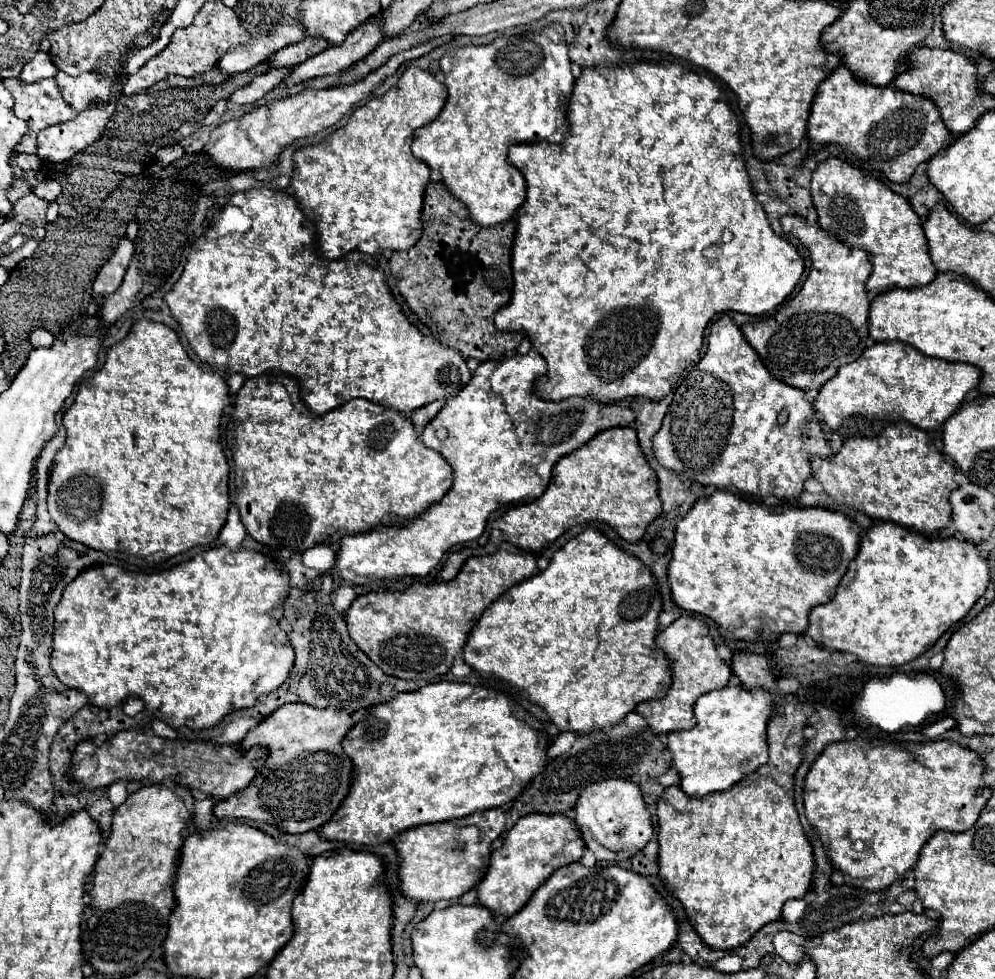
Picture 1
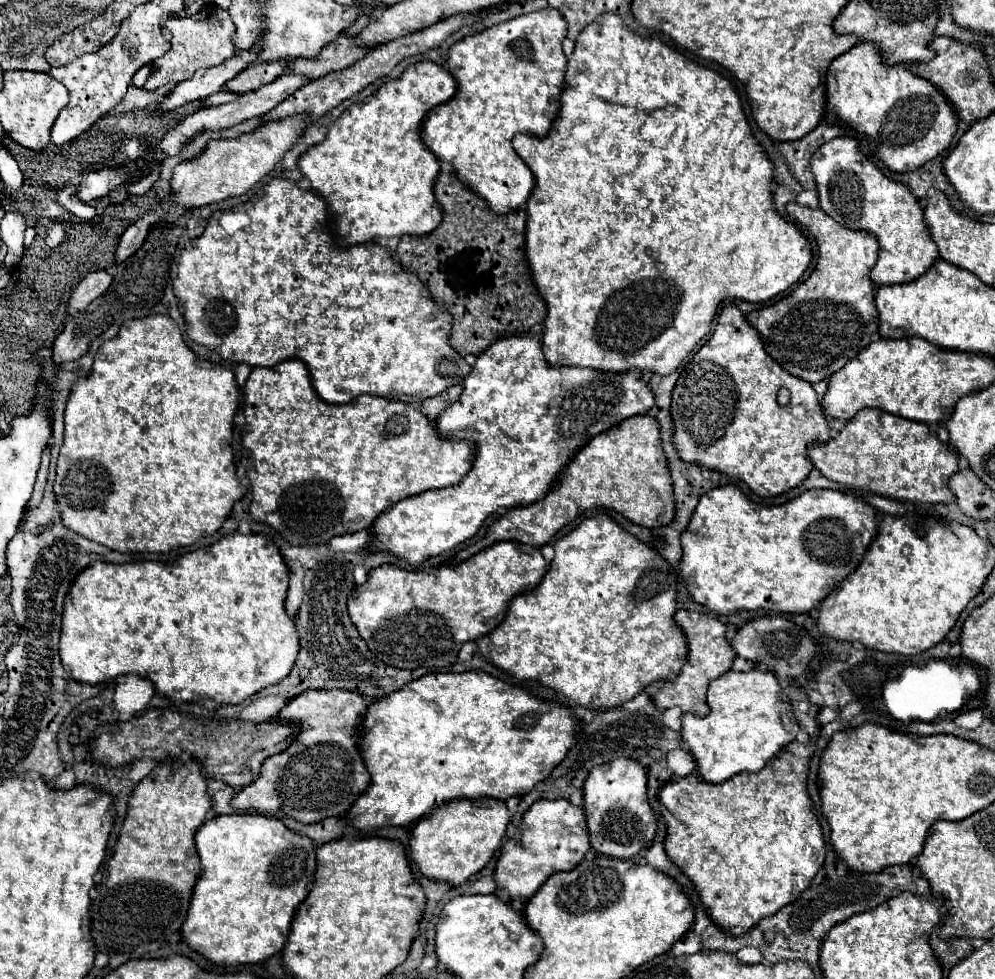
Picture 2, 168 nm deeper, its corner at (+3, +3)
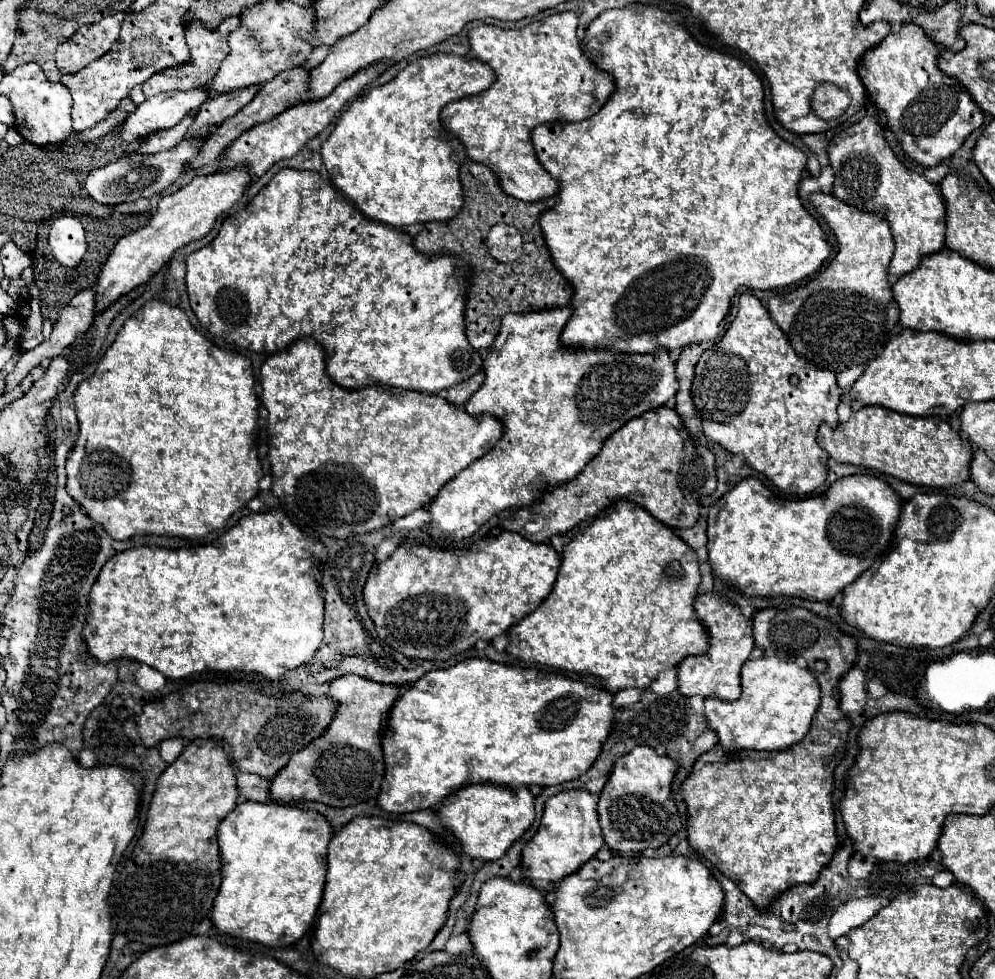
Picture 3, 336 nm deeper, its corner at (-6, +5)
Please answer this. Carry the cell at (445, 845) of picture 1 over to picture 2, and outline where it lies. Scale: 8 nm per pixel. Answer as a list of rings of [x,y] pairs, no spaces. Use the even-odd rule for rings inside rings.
[[[464,799],[452,801],[420,819],[410,833],[410,855],[420,873],[434,883],[448,883],[450,887],[464,885],[472,875],[480,873],[492,859],[494,851],[508,829],[510,813],[500,799]]]

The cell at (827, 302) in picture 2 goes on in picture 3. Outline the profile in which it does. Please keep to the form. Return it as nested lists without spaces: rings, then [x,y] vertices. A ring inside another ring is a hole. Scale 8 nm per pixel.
[[[813,193],[809,201],[833,229],[839,241],[839,253],[817,277],[809,279],[805,285],[795,287],[787,295],[775,295],[769,301],[769,313],[777,321],[777,325],[785,331],[793,349],[801,357],[813,361],[817,367],[825,367],[825,369],[839,373],[847,367],[867,363],[873,357],[877,357],[883,345],[887,343],[887,337],[891,339],[899,325],[899,307],[893,297],[893,289],[887,281],[889,279],[887,269],[895,251],[895,243],[893,243],[891,229],[883,211],[873,211],[873,213],[861,211],[837,199],[831,193]]]

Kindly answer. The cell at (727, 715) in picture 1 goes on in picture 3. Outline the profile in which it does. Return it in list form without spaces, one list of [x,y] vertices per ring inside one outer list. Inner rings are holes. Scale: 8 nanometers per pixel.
[[[781,657],[749,659],[741,671],[743,693],[737,701],[725,703],[723,699],[705,699],[705,717],[709,729],[719,735],[723,751],[781,751],[799,743],[811,725],[819,707],[819,683],[809,669],[801,669]]]

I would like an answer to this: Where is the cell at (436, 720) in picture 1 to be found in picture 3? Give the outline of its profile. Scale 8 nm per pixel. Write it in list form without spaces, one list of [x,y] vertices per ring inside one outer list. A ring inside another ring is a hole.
[[[479,657],[461,661],[449,669],[429,671],[411,689],[407,689],[393,705],[389,729],[387,729],[387,735],[383,737],[385,777],[381,783],[381,795],[379,795],[377,803],[381,809],[385,809],[389,813],[411,813],[411,811],[421,811],[421,809],[433,809],[455,789],[463,789],[465,785],[473,785],[473,783],[481,783],[481,781],[497,783],[503,787],[519,787],[519,785],[545,787],[545,785],[559,785],[559,783],[577,779],[593,765],[593,761],[601,753],[601,747],[605,745],[605,739],[609,737],[609,727],[613,727],[613,715],[615,715],[613,697],[615,695],[609,695],[609,691],[605,691],[605,689],[597,689],[593,685],[587,685],[583,681],[577,681],[577,679],[571,679],[571,677],[565,677],[559,673],[547,673],[547,671],[541,671],[535,667],[503,665],[503,663],[495,663],[491,659],[479,659]]]

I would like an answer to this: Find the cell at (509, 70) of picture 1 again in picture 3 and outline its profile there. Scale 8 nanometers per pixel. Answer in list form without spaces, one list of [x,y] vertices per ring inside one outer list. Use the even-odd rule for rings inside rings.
[[[565,11],[565,13],[549,15],[543,21],[533,21],[521,29],[479,25],[469,31],[469,43],[473,55],[479,61],[487,63],[497,73],[497,81],[487,91],[449,103],[441,111],[441,123],[451,135],[455,135],[465,145],[469,159],[489,165],[493,173],[501,177],[503,189],[515,199],[541,201],[557,195],[559,191],[559,183],[545,171],[545,167],[537,159],[537,153],[531,143],[533,129],[537,125],[553,123],[553,121],[583,121],[595,115],[615,89],[613,77],[597,69],[583,53],[575,29],[577,29],[577,15],[573,15],[573,11]]]

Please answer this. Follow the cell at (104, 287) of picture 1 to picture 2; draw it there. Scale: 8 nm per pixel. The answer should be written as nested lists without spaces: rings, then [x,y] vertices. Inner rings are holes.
[[[98,269],[98,271],[88,273],[80,281],[80,285],[76,287],[76,291],[72,293],[72,301],[70,301],[68,313],[74,315],[76,311],[86,309],[96,297],[100,297],[110,287],[110,283],[112,283],[112,275],[106,269]]]

